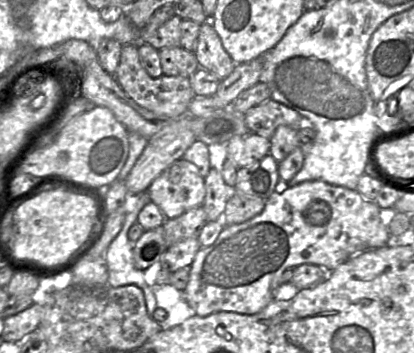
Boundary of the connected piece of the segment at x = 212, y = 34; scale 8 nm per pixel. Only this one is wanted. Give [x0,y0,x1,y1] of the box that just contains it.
[195,20,235,79]

